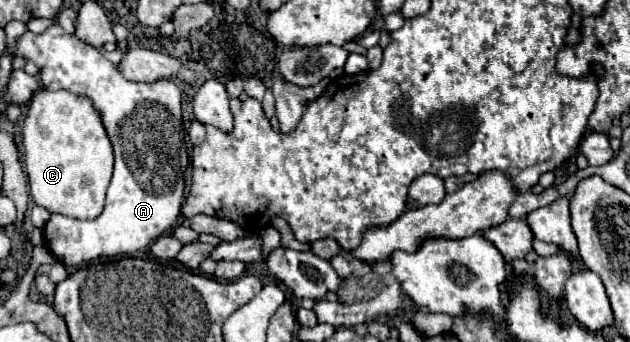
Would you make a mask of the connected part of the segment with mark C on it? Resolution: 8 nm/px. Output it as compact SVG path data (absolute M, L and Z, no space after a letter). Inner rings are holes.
M41 89L29 101L23 123L25 173L31 197L49 213L75 219L95 219L105 205L113 171L113 145L93 101L71 91Z

